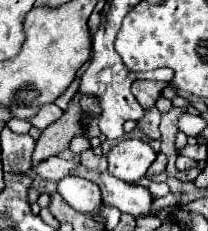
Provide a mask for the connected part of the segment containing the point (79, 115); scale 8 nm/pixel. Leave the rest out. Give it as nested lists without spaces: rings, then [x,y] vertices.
[[[75,95],[69,101],[69,109],[61,115],[61,119],[57,119],[53,125],[43,129],[41,137],[37,139],[31,165],[35,167],[37,163],[65,151],[75,135],[83,135],[87,139],[99,137],[101,133],[97,127],[99,111],[101,109],[97,109],[97,99]]]

